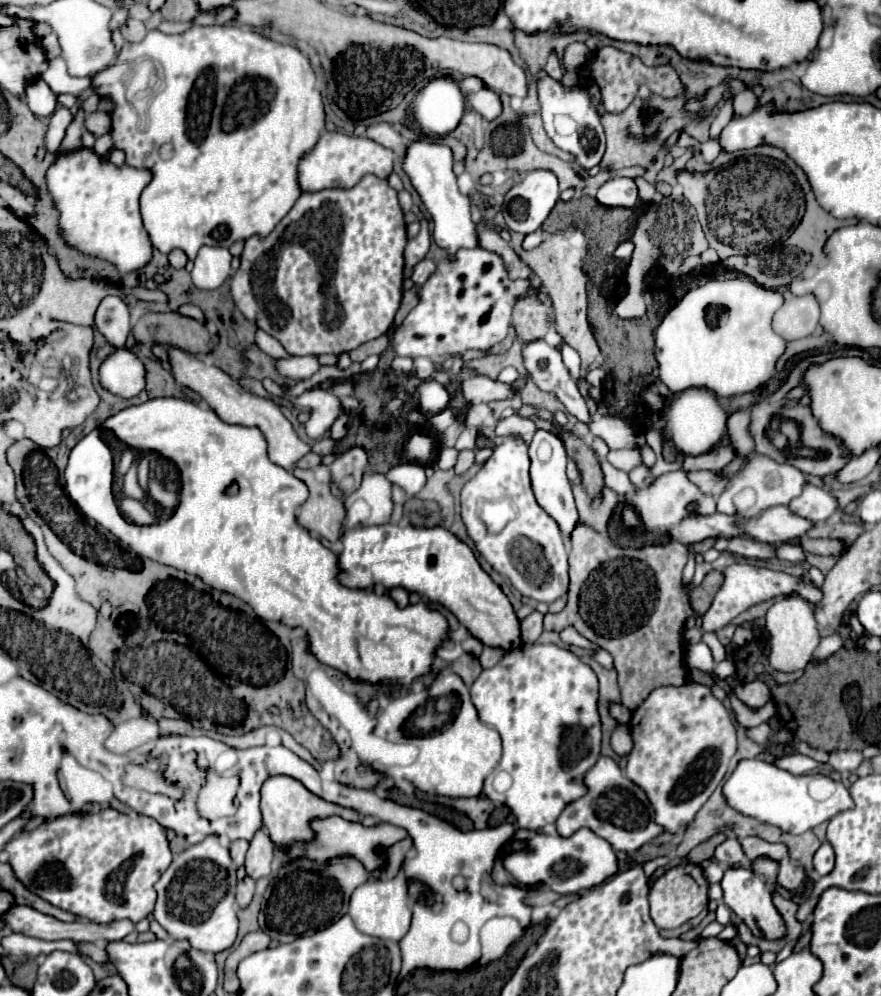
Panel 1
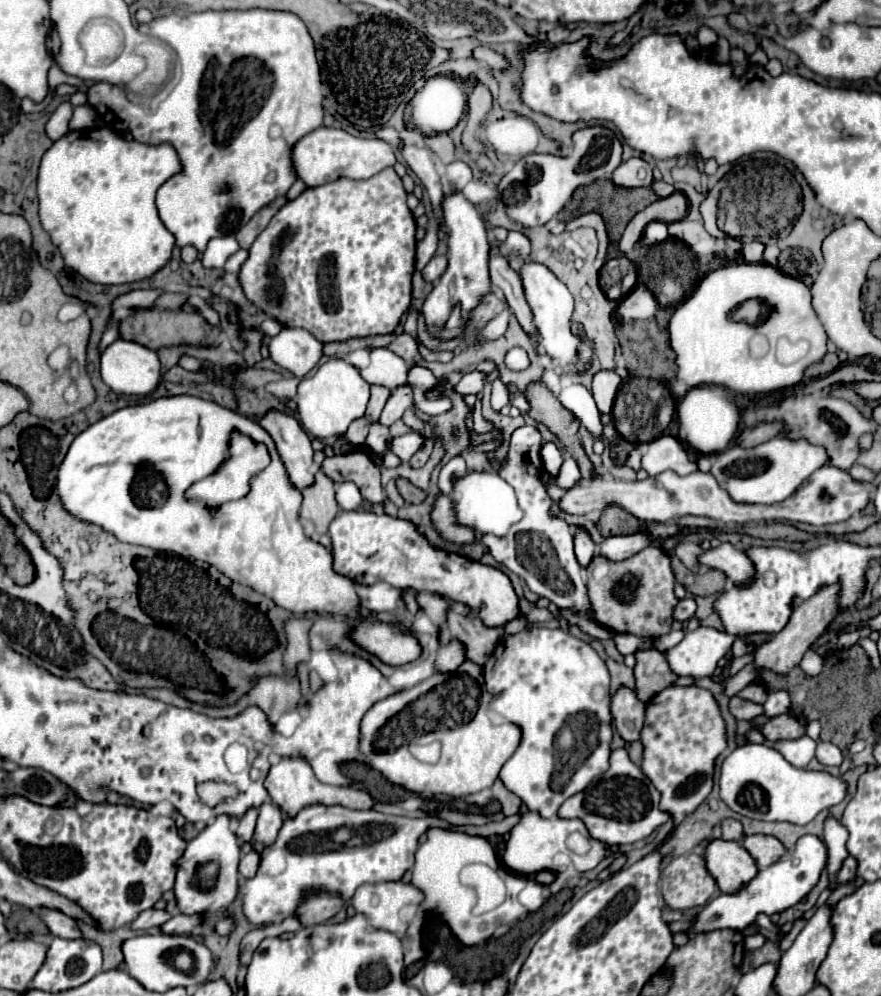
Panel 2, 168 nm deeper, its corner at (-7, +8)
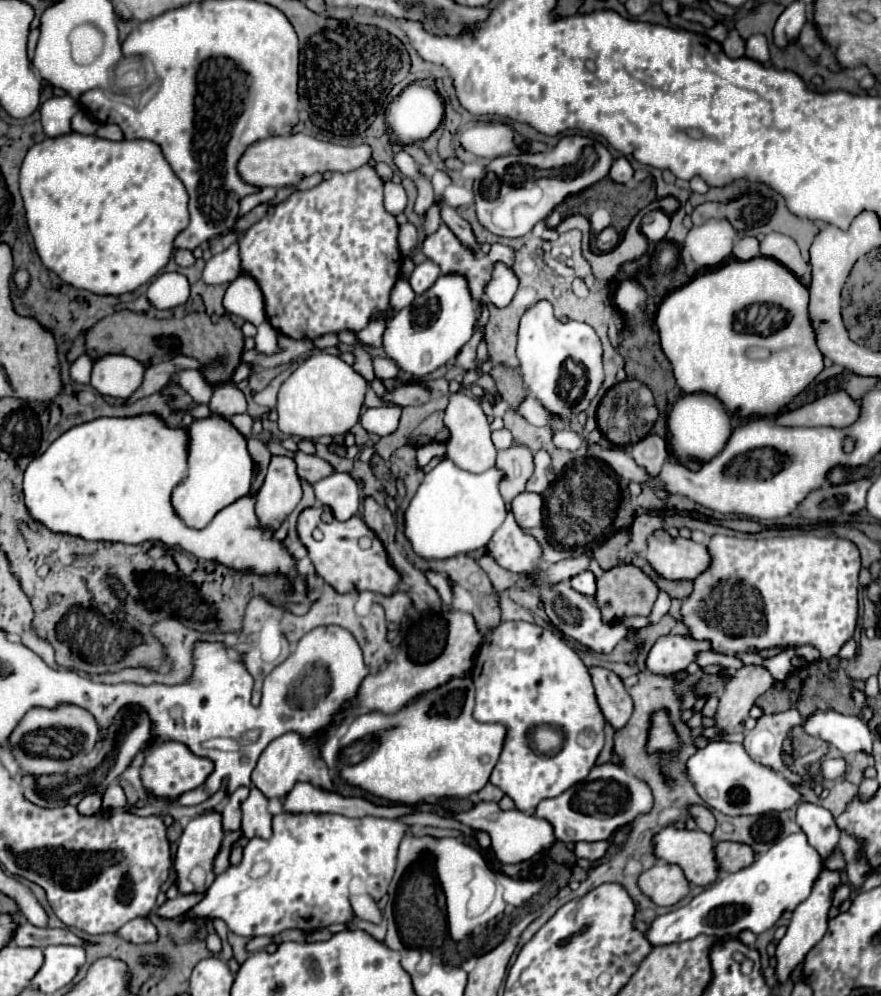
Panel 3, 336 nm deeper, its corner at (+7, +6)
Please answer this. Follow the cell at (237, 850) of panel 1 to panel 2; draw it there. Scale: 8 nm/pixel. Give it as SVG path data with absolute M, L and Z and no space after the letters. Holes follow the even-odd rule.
M249 809L241 819L239 819L239 825L237 825L237 837L241 843L249 843L253 833L255 833L255 823L257 823L257 811L255 809Z

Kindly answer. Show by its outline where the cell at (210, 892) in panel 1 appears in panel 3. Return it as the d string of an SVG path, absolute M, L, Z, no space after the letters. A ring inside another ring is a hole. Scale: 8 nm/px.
M211 811L205 815L193 817L187 827L183 829L183 835L179 837L179 847L177 847L177 857L175 857L175 869L177 869L177 881L179 881L179 891L189 893L189 891L207 891L207 887L213 883L213 859L221 847L223 839L223 827L221 827L221 813Z

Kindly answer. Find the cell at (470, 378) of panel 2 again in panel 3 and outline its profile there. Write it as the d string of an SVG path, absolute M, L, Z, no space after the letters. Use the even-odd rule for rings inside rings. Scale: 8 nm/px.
M401 385L391 391L385 391L385 397L383 397L383 401L399 405L399 407L427 403L429 399L431 399L431 393L421 385Z

